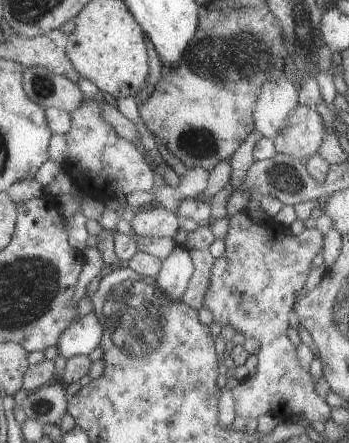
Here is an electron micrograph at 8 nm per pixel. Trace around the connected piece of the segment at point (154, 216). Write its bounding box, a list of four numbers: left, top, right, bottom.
[131,206,181,238]

